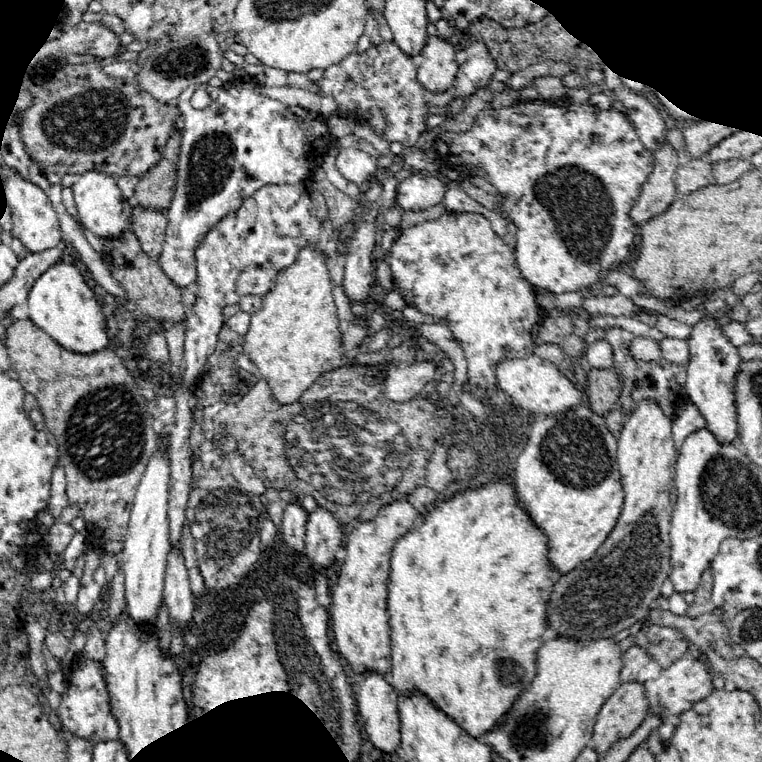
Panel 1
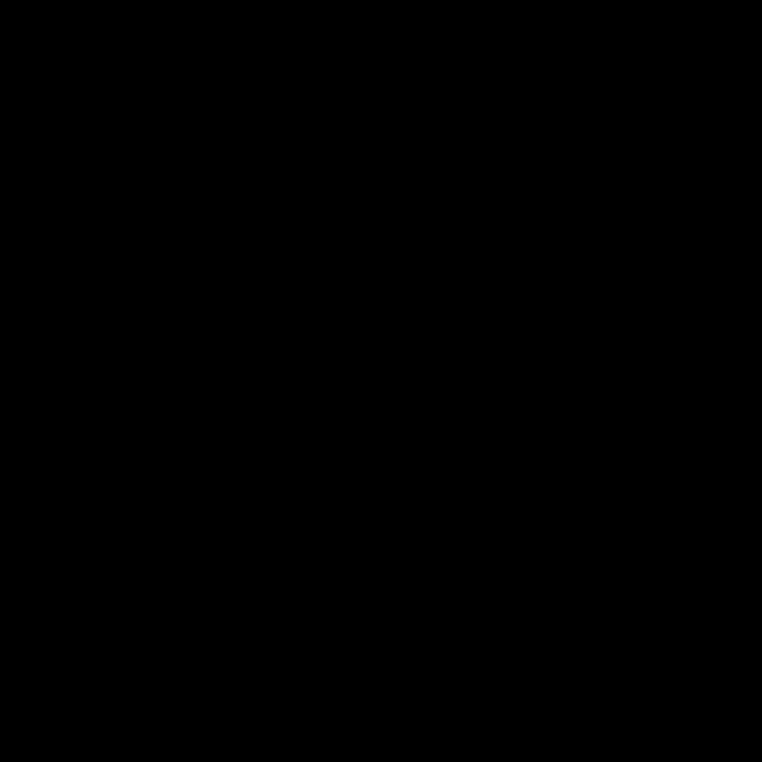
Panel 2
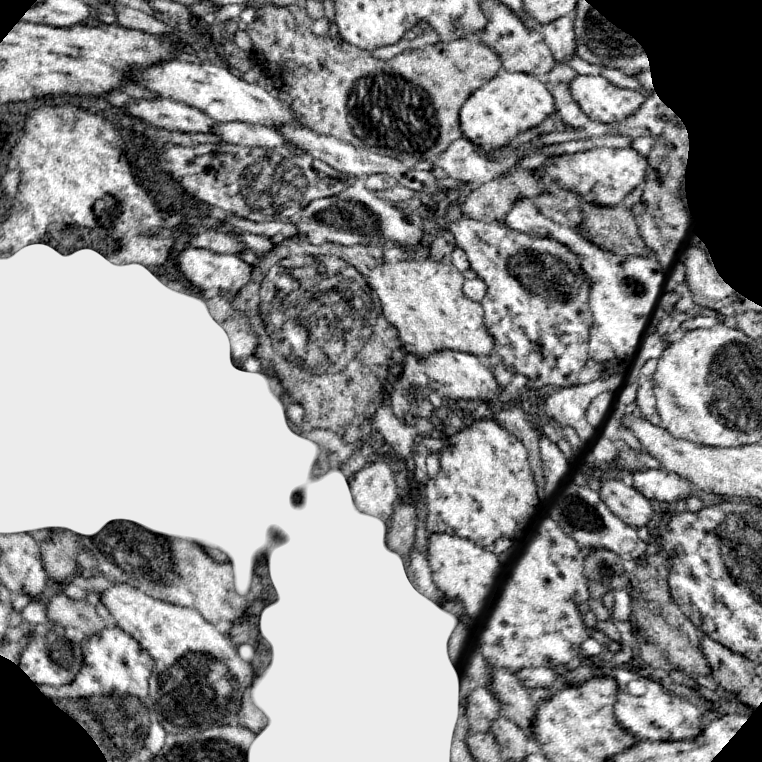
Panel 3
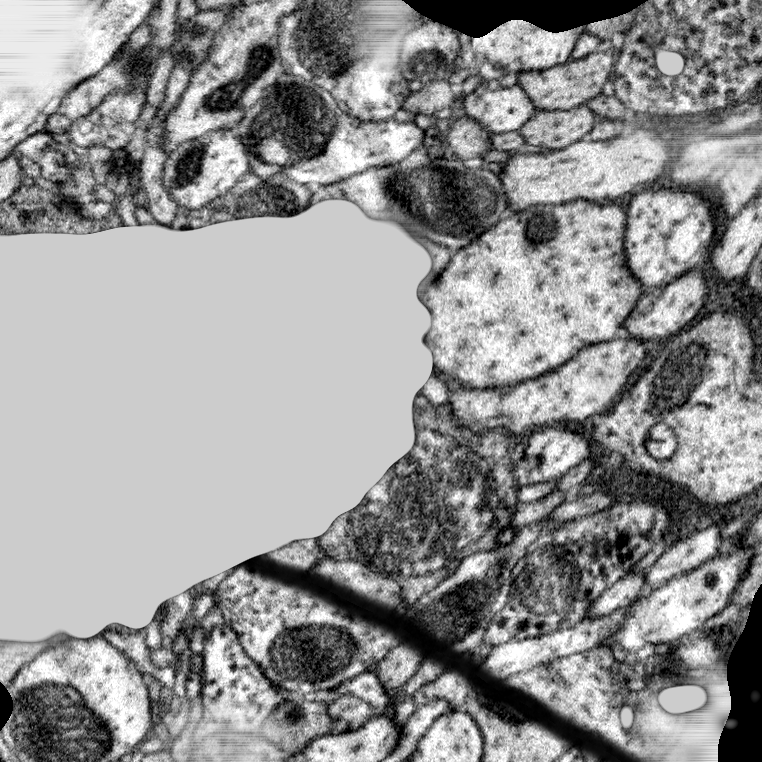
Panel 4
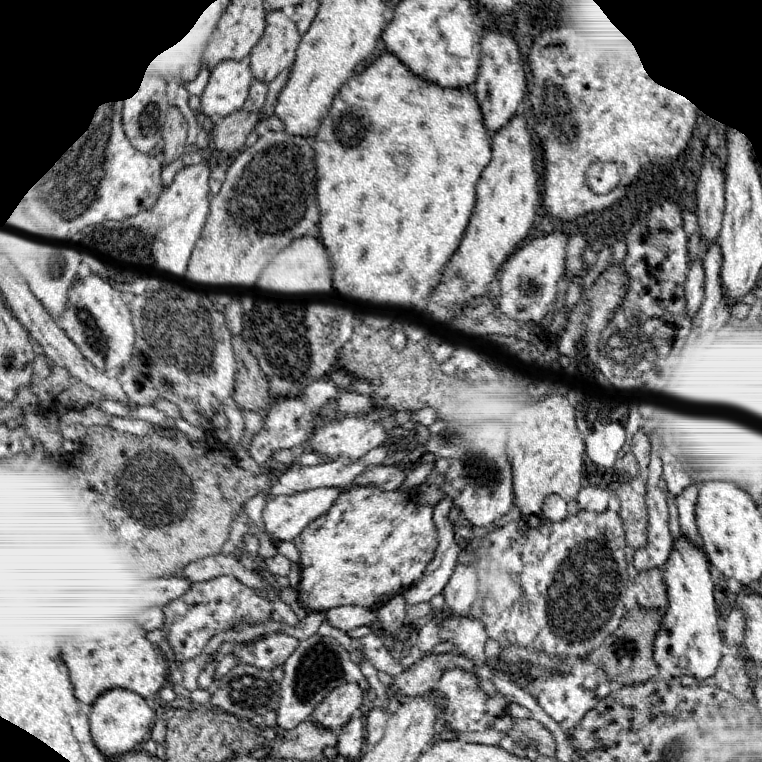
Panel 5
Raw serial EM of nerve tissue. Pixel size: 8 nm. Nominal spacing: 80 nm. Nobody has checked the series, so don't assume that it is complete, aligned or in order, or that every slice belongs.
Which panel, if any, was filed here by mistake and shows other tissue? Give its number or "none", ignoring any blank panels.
none

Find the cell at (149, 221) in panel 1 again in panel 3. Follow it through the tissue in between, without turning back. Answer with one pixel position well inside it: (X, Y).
(561, 206)

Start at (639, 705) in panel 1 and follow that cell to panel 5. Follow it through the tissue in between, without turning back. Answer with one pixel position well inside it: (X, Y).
(276, 49)

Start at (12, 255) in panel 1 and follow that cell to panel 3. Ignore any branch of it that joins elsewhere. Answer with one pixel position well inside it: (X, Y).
(558, 34)

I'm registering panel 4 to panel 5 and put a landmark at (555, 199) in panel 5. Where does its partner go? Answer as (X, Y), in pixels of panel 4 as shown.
(620, 417)

